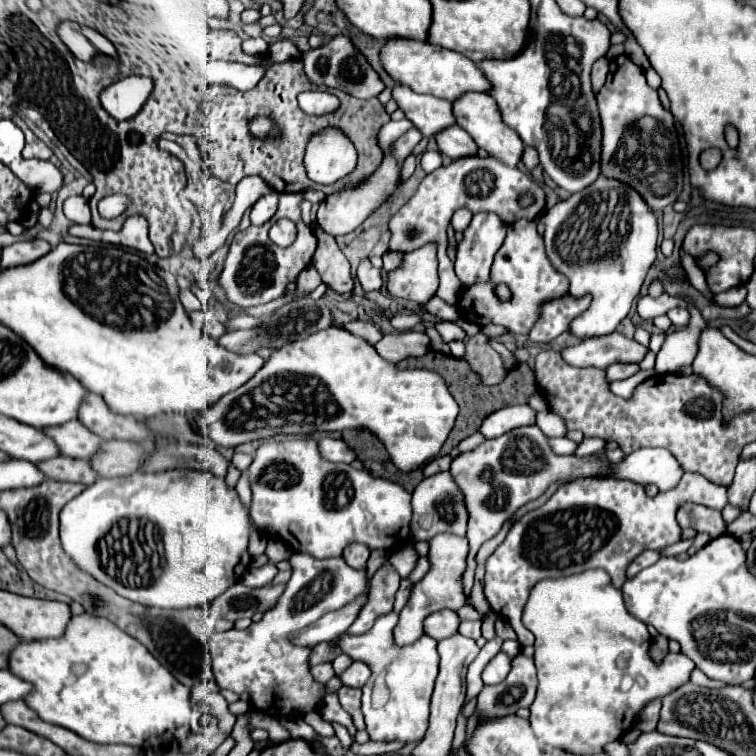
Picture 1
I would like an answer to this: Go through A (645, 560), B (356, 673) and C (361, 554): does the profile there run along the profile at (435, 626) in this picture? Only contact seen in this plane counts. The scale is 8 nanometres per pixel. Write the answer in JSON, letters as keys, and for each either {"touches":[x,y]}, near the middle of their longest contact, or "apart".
{"A":"apart","B":"apart","C":"apart"}

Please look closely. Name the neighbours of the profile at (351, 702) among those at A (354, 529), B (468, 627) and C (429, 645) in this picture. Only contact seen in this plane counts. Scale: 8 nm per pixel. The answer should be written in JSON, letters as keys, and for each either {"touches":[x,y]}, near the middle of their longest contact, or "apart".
{"A":"apart","B":"apart","C":{"touches":[361,709]}}

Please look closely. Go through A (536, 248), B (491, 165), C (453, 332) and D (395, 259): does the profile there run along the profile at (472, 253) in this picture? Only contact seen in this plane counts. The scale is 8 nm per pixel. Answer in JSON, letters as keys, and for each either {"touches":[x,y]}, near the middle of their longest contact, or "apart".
{"A":{"touches":[491,265]},"B":{"touches":[494,213]},"C":"apart","D":"apart"}

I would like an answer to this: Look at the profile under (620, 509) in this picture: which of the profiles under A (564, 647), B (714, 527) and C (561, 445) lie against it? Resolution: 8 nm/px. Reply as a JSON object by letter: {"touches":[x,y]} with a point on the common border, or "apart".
{"A":{"touches":[556,578]},"B":{"touches":[694,503]},"C":"apart"}

